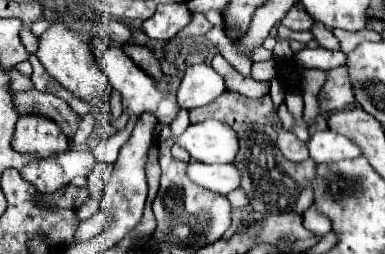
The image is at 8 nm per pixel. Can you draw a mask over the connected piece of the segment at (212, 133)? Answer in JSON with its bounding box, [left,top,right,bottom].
[175,119,239,163]

